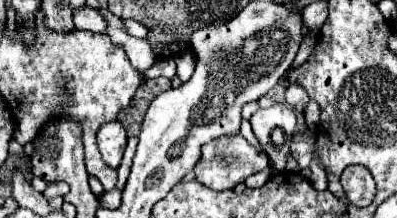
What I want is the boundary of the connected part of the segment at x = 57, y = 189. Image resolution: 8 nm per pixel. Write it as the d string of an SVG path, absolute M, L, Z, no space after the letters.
M56 181L56 183L50 183L50 185L46 187L44 197L48 197L48 199L52 199L52 197L64 197L68 191L70 191L70 189L68 189L68 185L66 185L66 183Z

